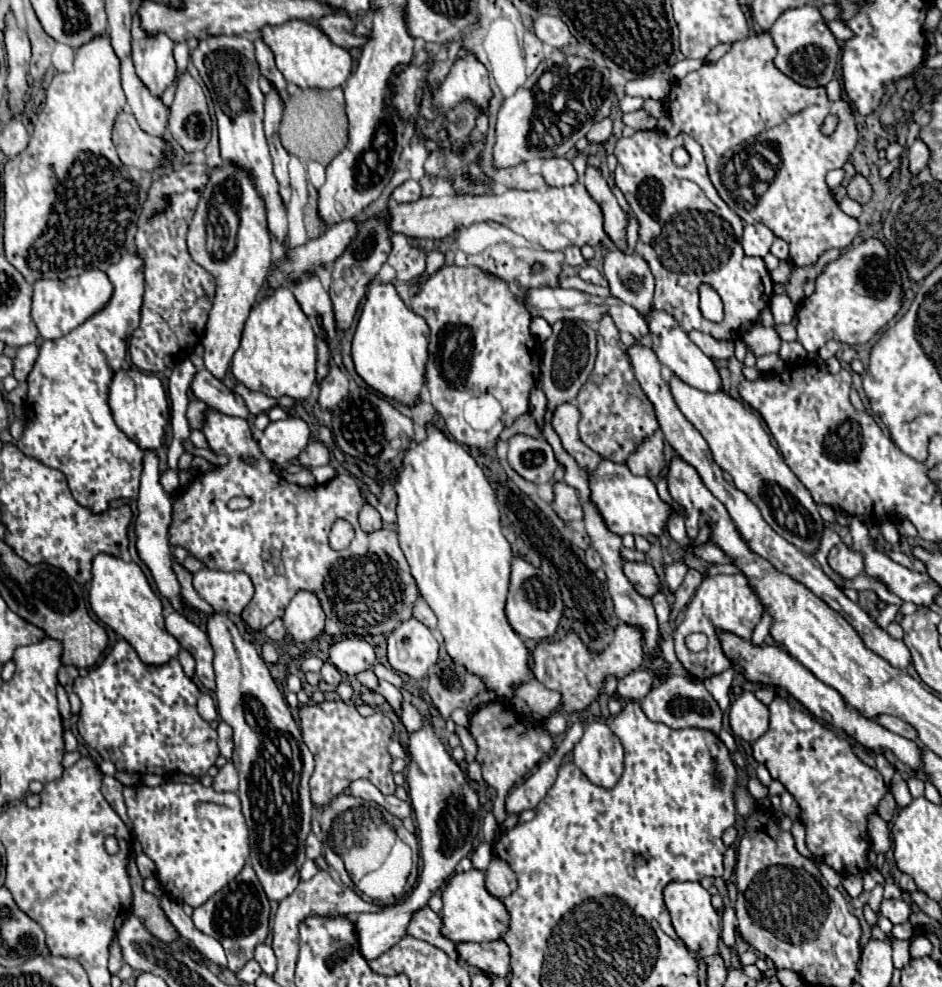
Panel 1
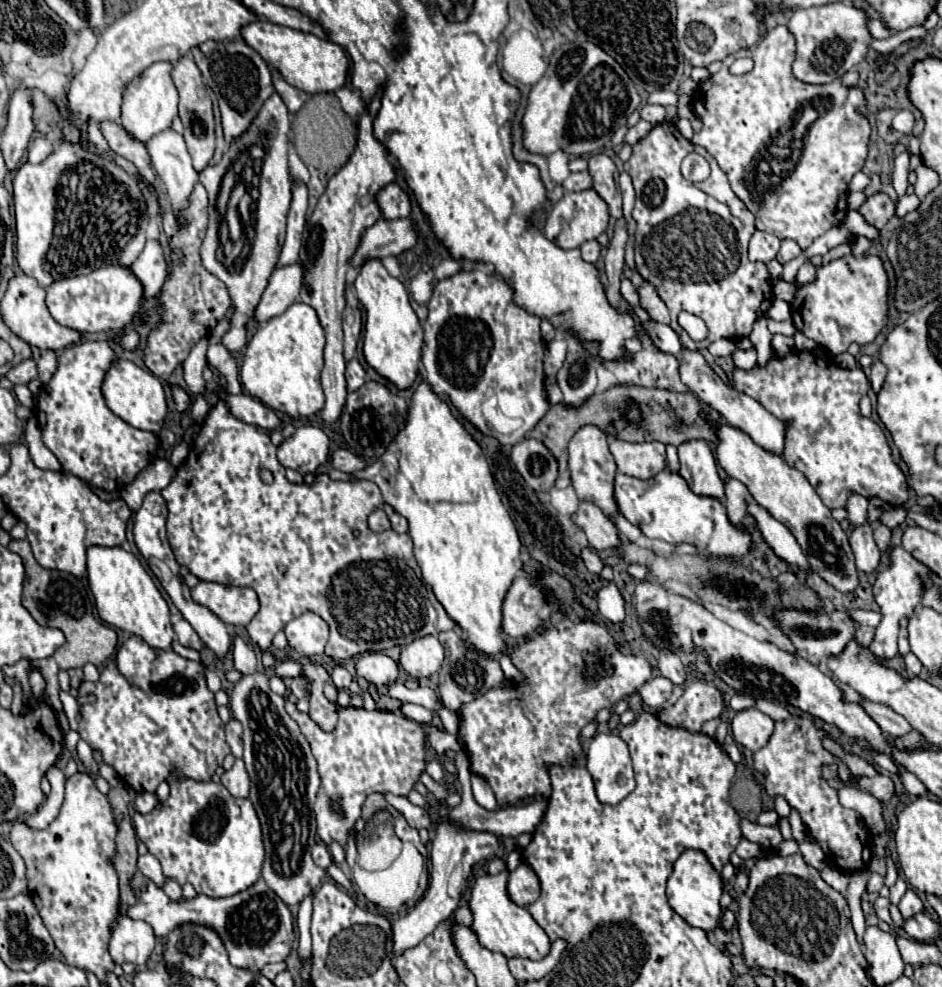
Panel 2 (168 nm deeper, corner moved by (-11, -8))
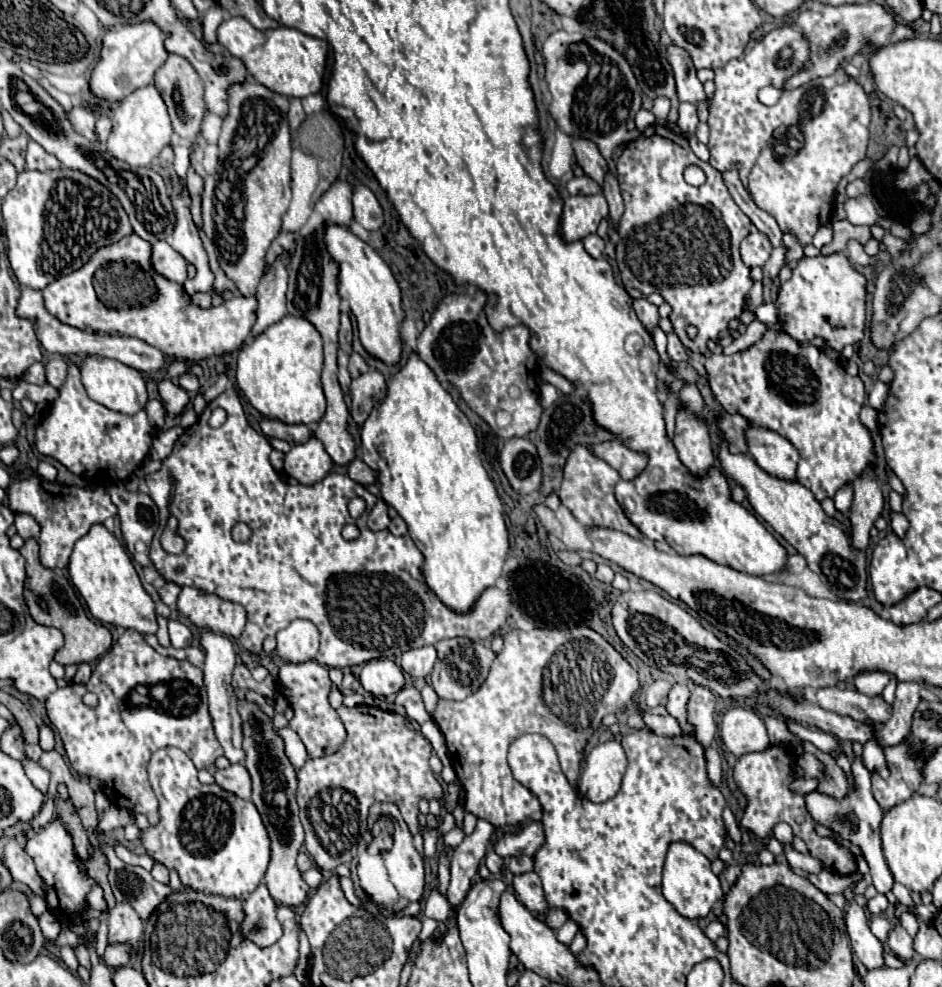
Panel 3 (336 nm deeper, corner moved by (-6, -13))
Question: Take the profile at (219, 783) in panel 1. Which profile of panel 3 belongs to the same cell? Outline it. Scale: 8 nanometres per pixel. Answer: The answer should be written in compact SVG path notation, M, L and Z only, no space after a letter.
M232 764L226 770L218 770L214 774L214 778L216 778L216 784L220 784L222 788L234 792L242 800L250 800L252 780L250 780L250 774L244 764Z

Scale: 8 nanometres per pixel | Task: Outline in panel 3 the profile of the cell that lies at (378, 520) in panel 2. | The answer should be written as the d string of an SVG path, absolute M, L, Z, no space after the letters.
M380 498L380 500L376 502L376 506L372 508L372 512L368 514L368 528L370 528L370 530L374 530L374 532L378 532L378 530L388 528L388 524L390 524L388 504Z

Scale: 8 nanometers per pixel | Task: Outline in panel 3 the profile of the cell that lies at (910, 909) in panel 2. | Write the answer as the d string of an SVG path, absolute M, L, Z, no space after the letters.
M894 924L894 928L890 930L888 936L888 948L904 962L914 960L916 952L914 952L914 944L912 944L912 936L904 930L902 924Z

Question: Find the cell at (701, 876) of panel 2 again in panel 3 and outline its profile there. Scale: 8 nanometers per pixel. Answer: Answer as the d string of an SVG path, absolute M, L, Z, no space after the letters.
M672 842L668 846L668 854L666 854L666 862L664 862L662 892L664 892L666 900L682 916L692 918L692 920L704 918L712 910L712 904L724 896L718 876L710 870L710 860L688 842Z

